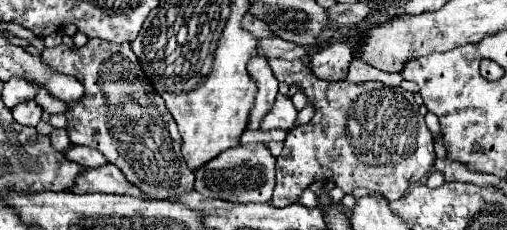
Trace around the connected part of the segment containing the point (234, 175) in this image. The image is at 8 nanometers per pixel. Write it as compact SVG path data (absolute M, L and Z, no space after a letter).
M265 145L233 147L215 159L207 161L195 171L195 191L209 199L223 199L233 203L269 203L275 187L275 157Z

